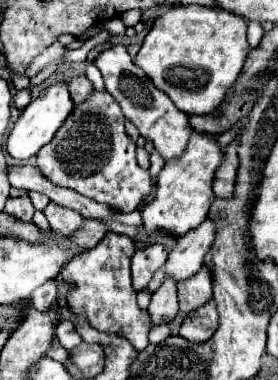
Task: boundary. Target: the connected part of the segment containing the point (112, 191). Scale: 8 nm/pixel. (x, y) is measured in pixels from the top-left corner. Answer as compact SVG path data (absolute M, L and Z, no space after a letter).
M92 90L90 96L86 98L86 102L74 106L74 110L68 114L64 124L54 134L54 138L46 146L42 146L42 150L38 152L36 160L38 160L40 172L50 182L54 182L58 186L64 186L64 188L70 188L70 190L76 190L78 194L88 196L96 202L104 202L104 204L114 206L122 212L136 210L142 196L148 196L148 192L150 192L152 176L150 176L148 170L142 170L138 166L138 162L136 162L136 144L124 132L124 122L126 122L126 118L124 118L118 102L104 90Z

